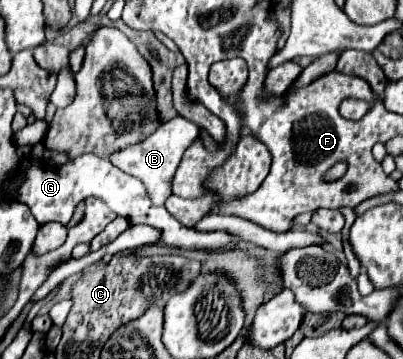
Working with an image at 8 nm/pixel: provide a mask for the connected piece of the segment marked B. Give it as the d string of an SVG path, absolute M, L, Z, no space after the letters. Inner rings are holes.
M178 115L172 121L160 125L146 139L134 143L134 145L128 145L120 151L114 151L110 155L110 163L116 165L120 171L132 175L132 177L138 177L146 185L146 191L148 191L152 203L164 205L164 201L172 195L170 179L174 177L174 171L178 169L178 163L180 163L186 147L190 147L190 143L196 139L196 135L198 135L198 127L192 121Z

